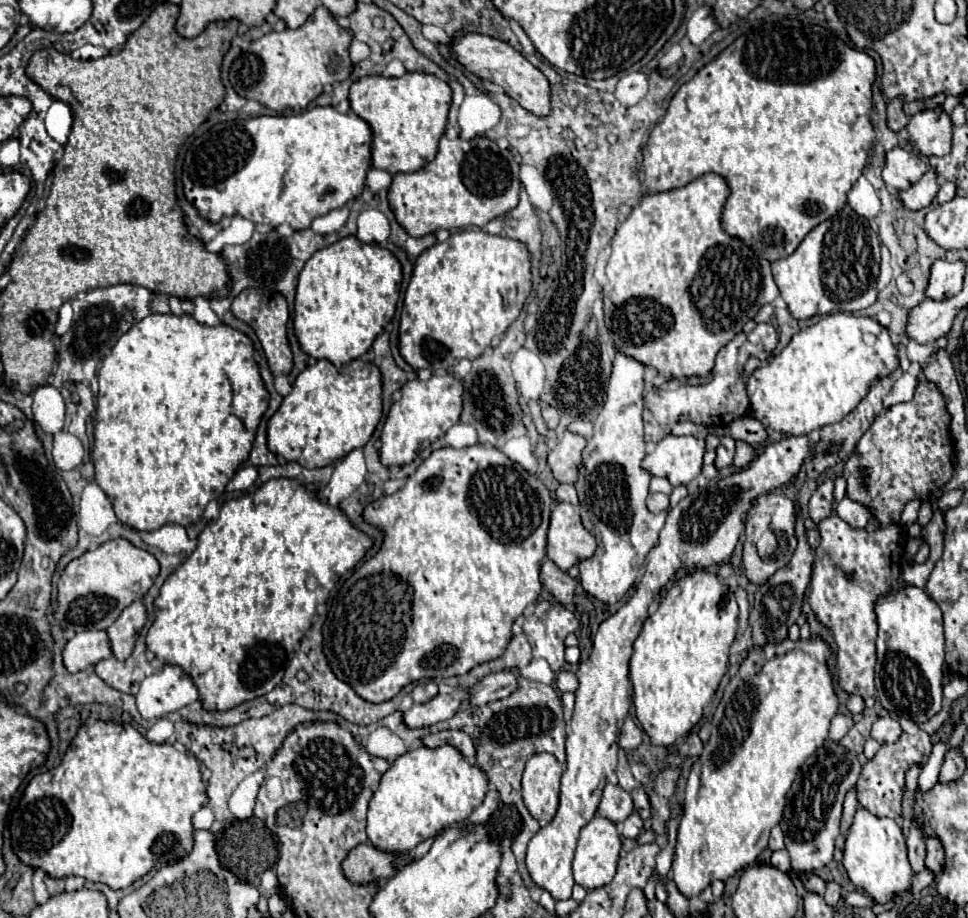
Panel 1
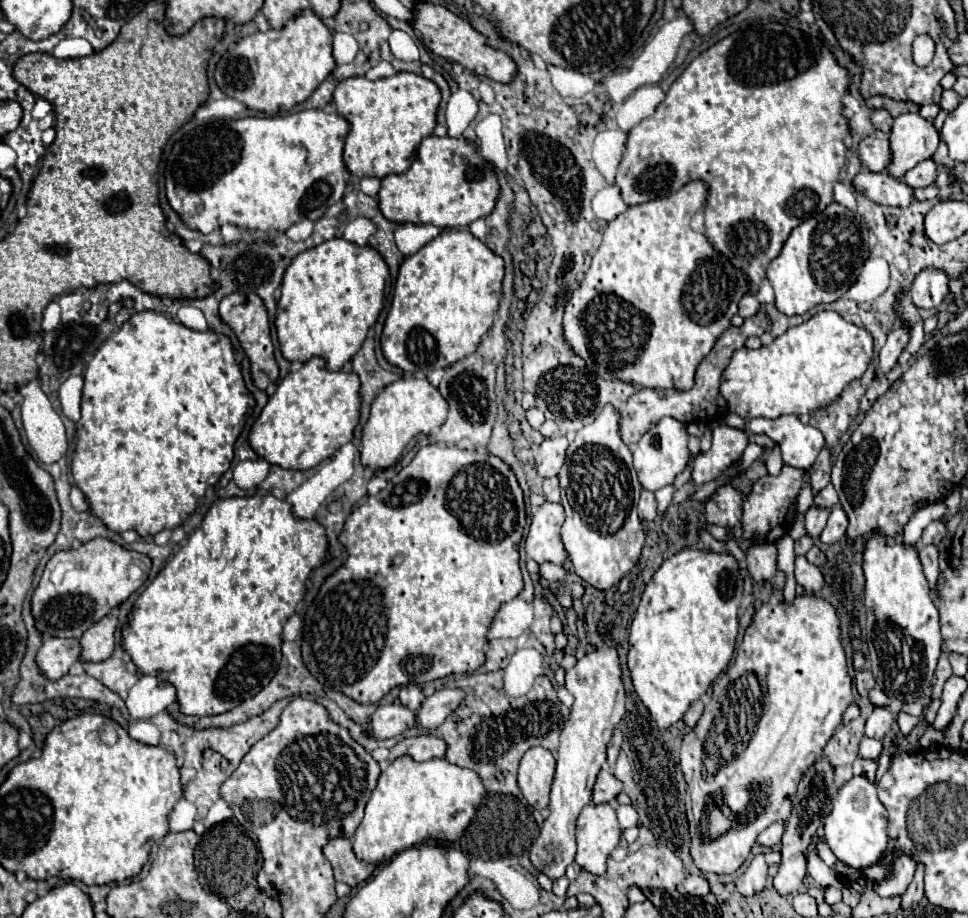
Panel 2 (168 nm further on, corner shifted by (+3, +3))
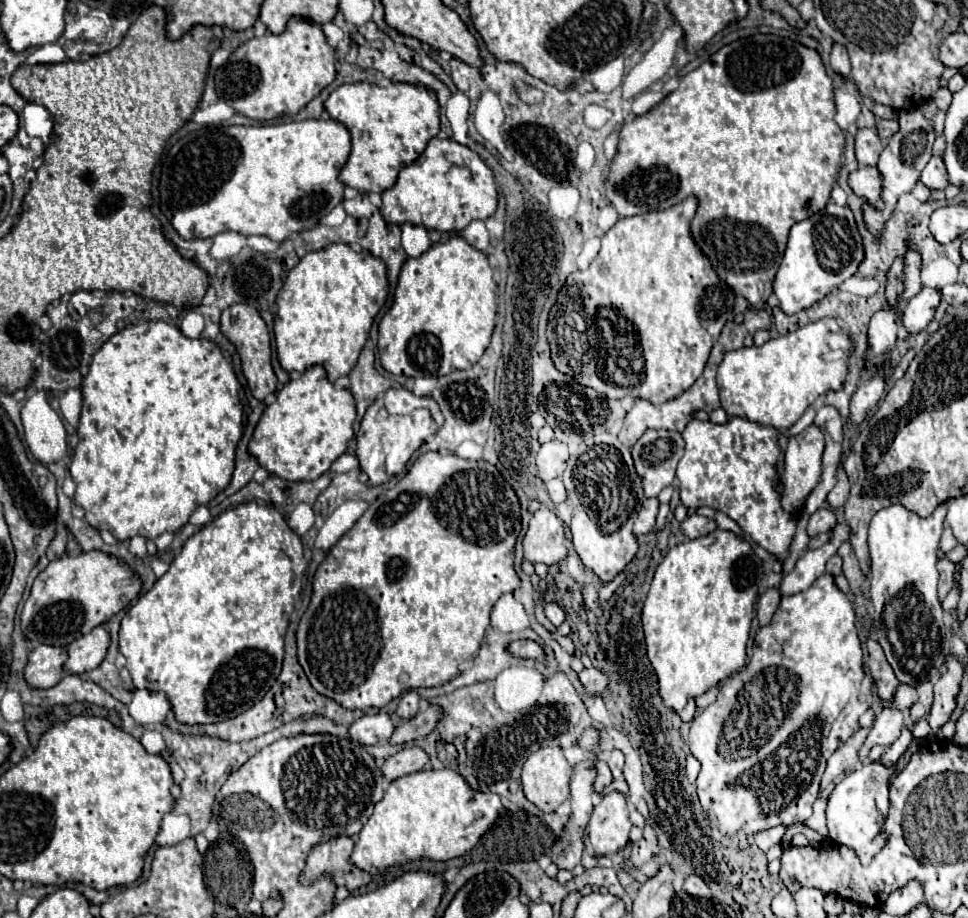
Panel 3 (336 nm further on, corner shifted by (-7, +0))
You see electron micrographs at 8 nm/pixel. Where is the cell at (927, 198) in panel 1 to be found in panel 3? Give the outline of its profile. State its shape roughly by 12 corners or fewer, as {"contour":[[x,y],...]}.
{"contour":[[875,167],[851,171],[847,183],[855,195],[875,203],[881,183]]}

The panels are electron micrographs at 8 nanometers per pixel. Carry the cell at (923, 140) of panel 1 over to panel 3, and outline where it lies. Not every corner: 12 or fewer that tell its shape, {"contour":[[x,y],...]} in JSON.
{"contour":[[917,109],[899,111],[899,131],[879,155],[881,203],[863,203],[879,239],[895,203],[927,161],[935,131]]}

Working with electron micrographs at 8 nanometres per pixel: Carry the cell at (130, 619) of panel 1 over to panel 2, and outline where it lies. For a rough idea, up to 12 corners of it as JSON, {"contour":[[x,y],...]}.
{"contour":[[105,616],[83,636],[81,660],[113,656],[117,616]]}

